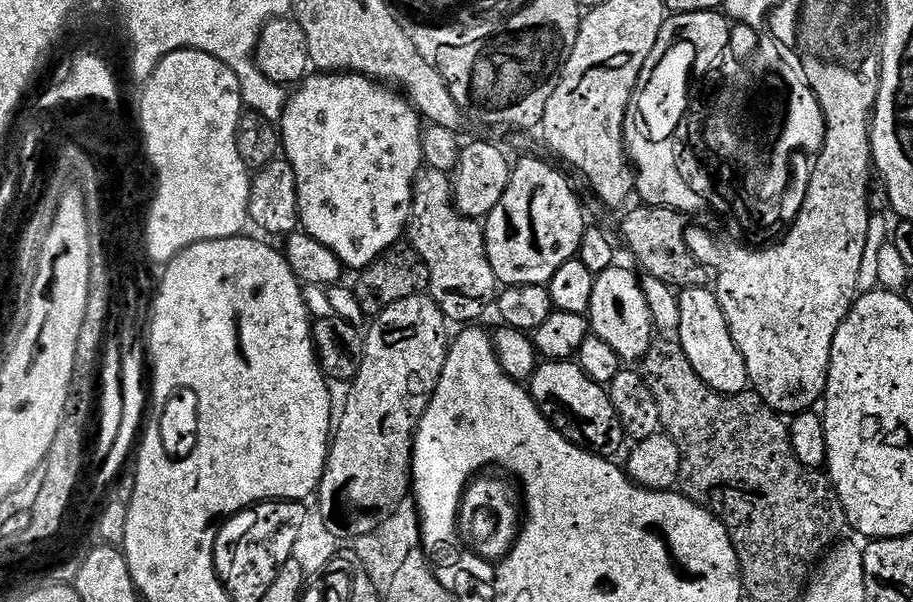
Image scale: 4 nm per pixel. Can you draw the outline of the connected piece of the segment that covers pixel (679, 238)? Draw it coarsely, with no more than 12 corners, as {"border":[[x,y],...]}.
{"border":[[639,206],[624,240],[658,280],[704,286],[675,208]]}

